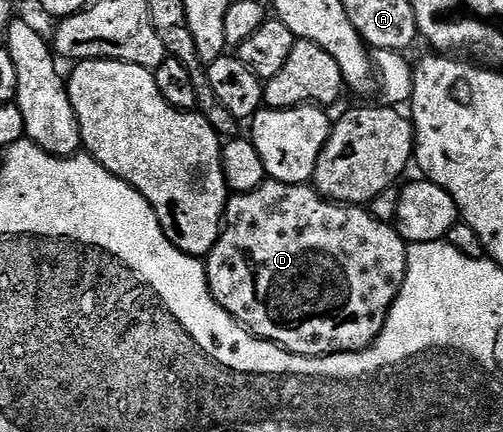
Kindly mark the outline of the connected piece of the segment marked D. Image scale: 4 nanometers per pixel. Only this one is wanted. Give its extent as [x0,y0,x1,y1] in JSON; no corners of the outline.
[205,178,408,355]

